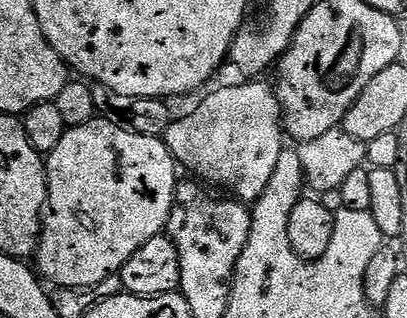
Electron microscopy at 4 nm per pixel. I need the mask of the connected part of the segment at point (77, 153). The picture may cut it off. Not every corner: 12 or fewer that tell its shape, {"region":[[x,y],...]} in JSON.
{"region":[[100,116],[47,155],[35,266],[97,286],[168,227],[179,167]]}

